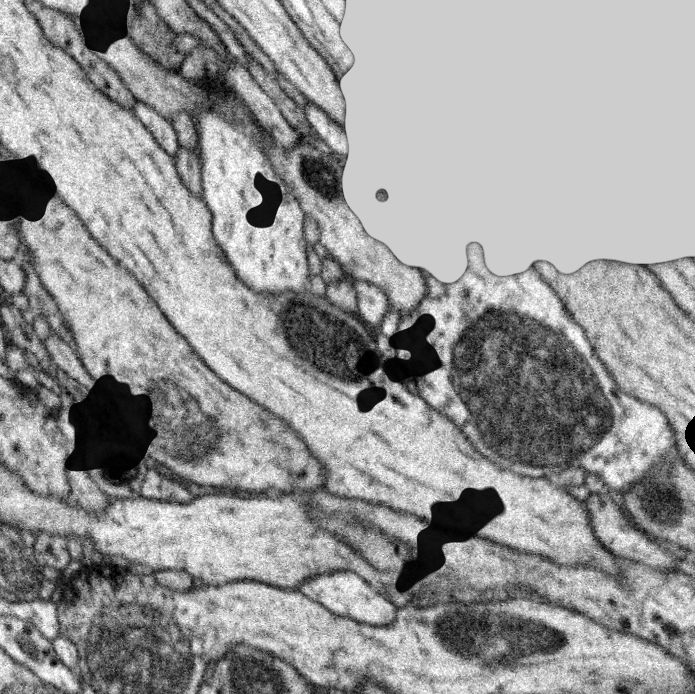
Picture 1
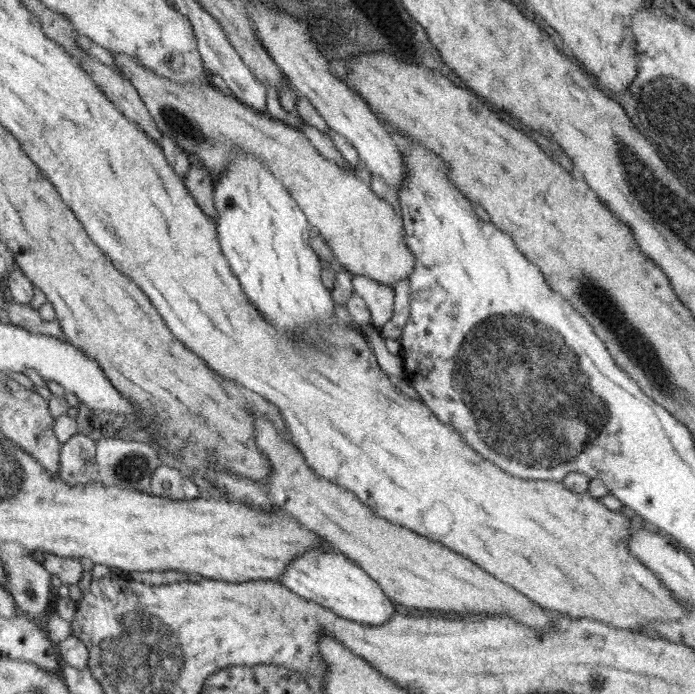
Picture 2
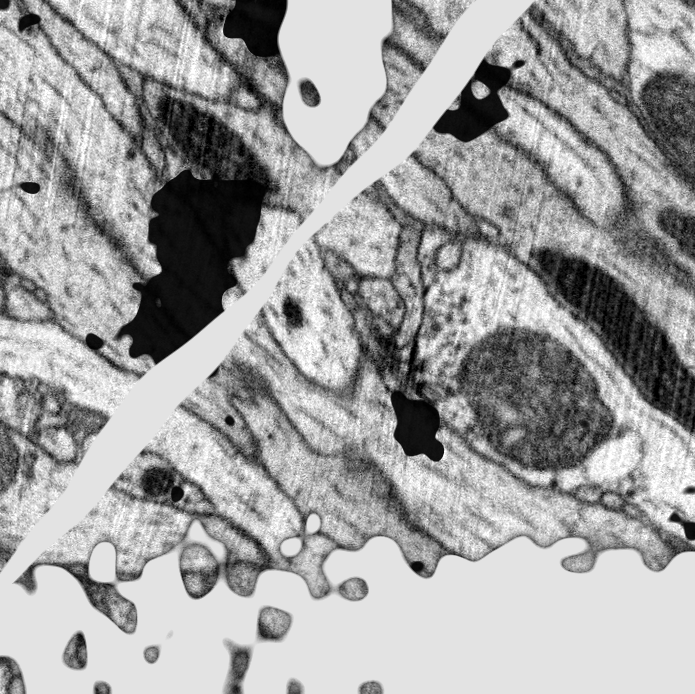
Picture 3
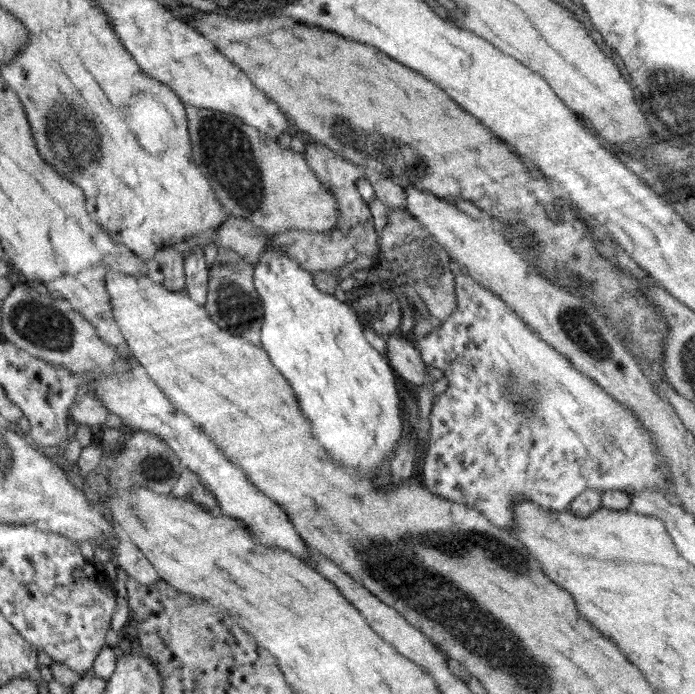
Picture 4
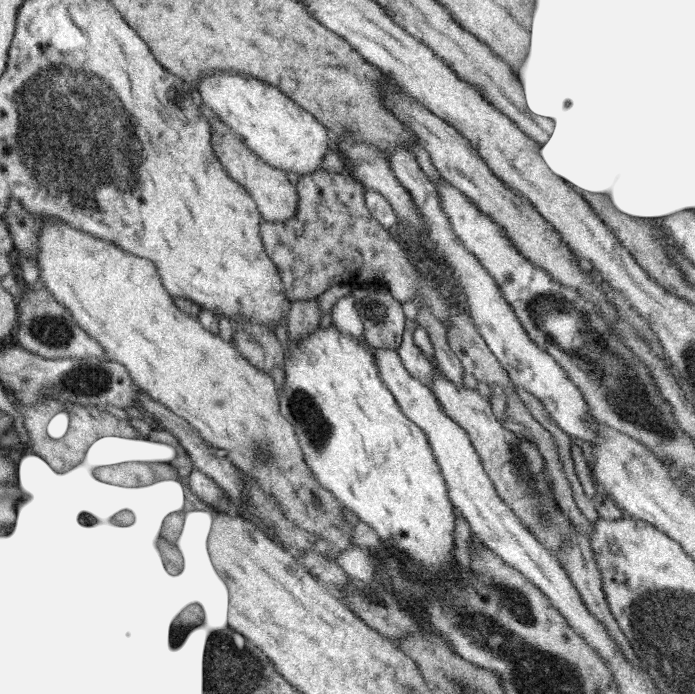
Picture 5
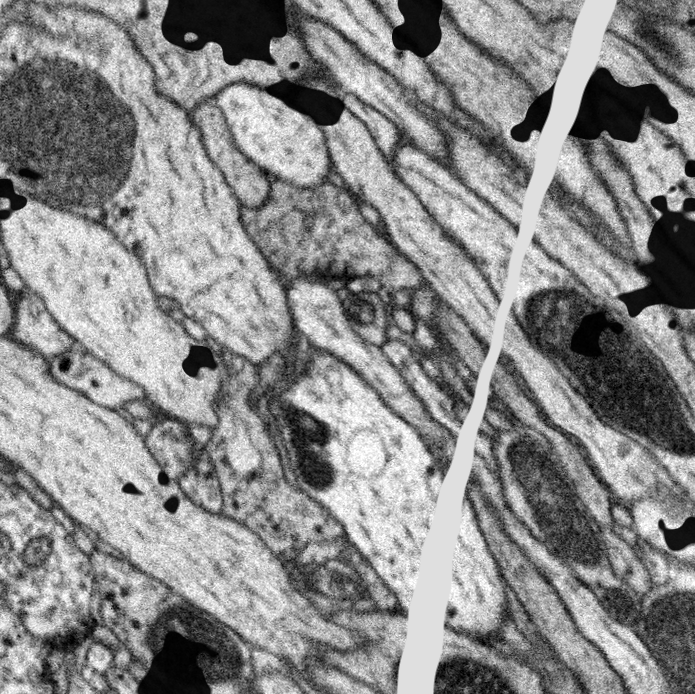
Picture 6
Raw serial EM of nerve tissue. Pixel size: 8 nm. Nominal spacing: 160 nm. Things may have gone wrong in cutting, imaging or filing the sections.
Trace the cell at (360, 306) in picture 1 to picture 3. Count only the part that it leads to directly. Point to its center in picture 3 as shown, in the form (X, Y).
(380, 295)

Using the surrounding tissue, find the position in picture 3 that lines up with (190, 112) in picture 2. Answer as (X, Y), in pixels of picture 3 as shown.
(182, 105)

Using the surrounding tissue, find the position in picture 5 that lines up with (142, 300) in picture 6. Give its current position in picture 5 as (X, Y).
(163, 306)

